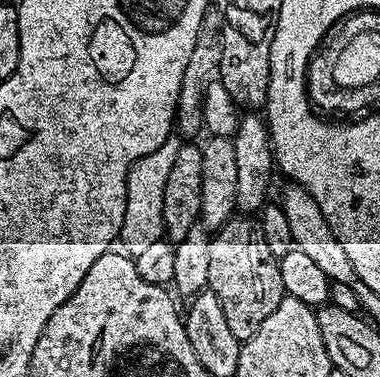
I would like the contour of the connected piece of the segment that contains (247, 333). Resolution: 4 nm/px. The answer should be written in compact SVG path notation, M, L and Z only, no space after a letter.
M233 217L210 236L210 264L207 287L221 301L225 321L233 337L245 341L261 329L263 322L281 305L285 294L281 285L279 260L269 253L265 233L261 233L258 218Z

